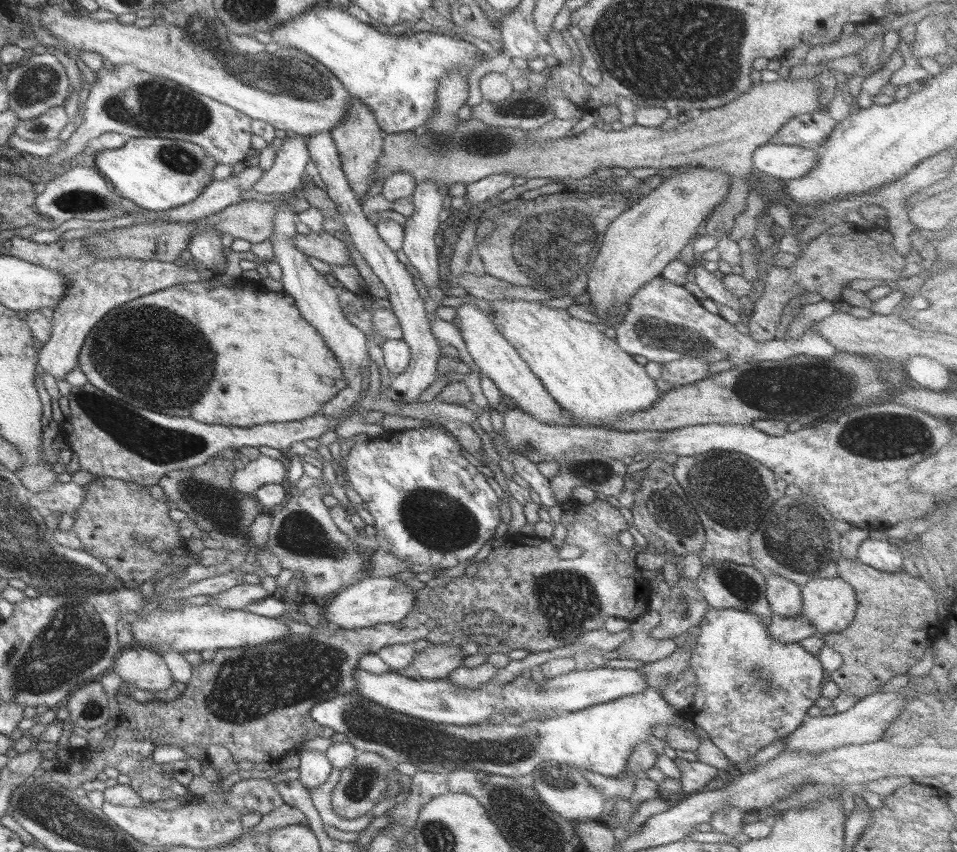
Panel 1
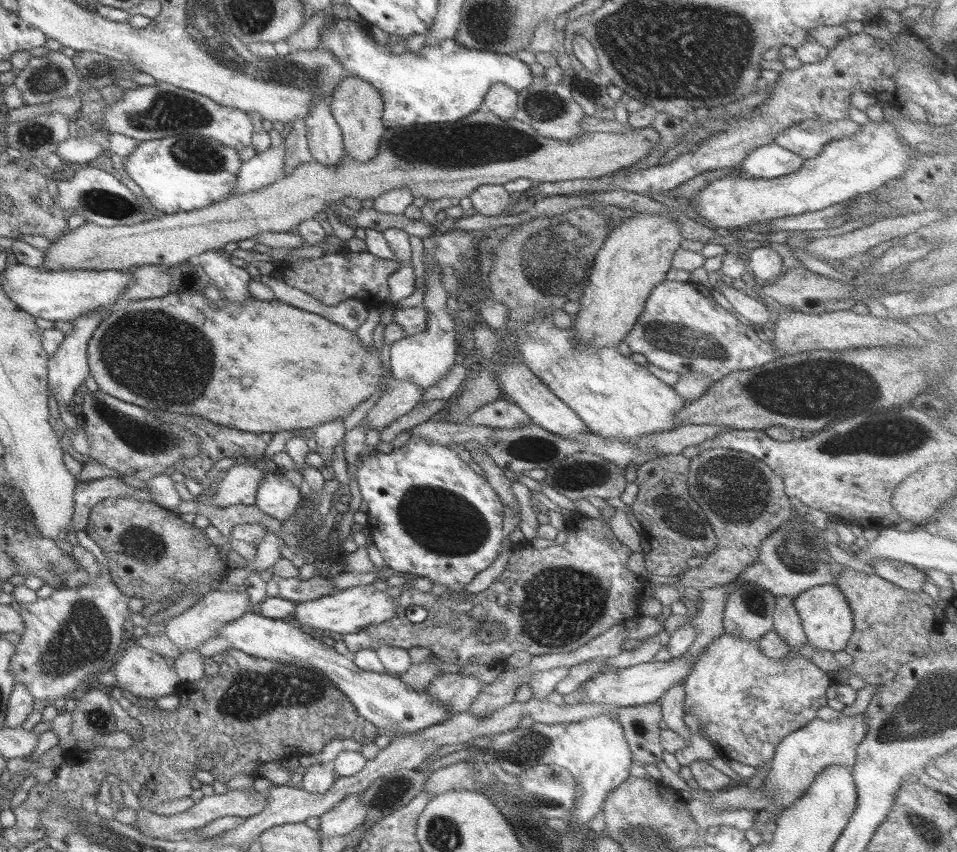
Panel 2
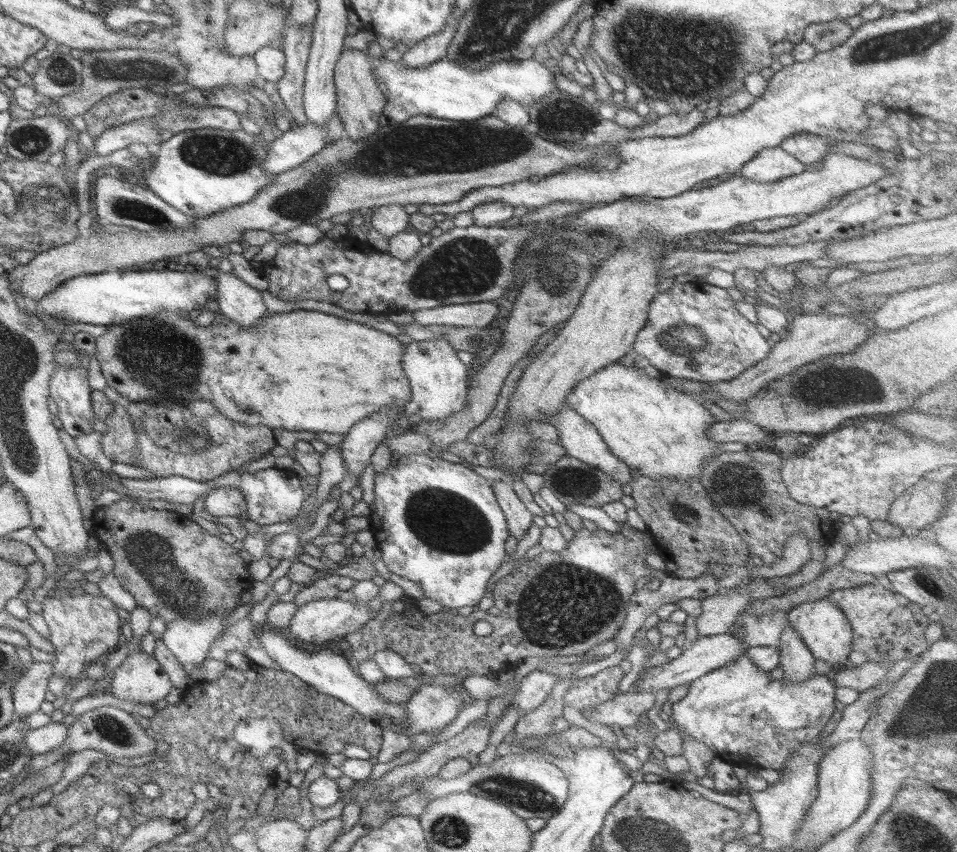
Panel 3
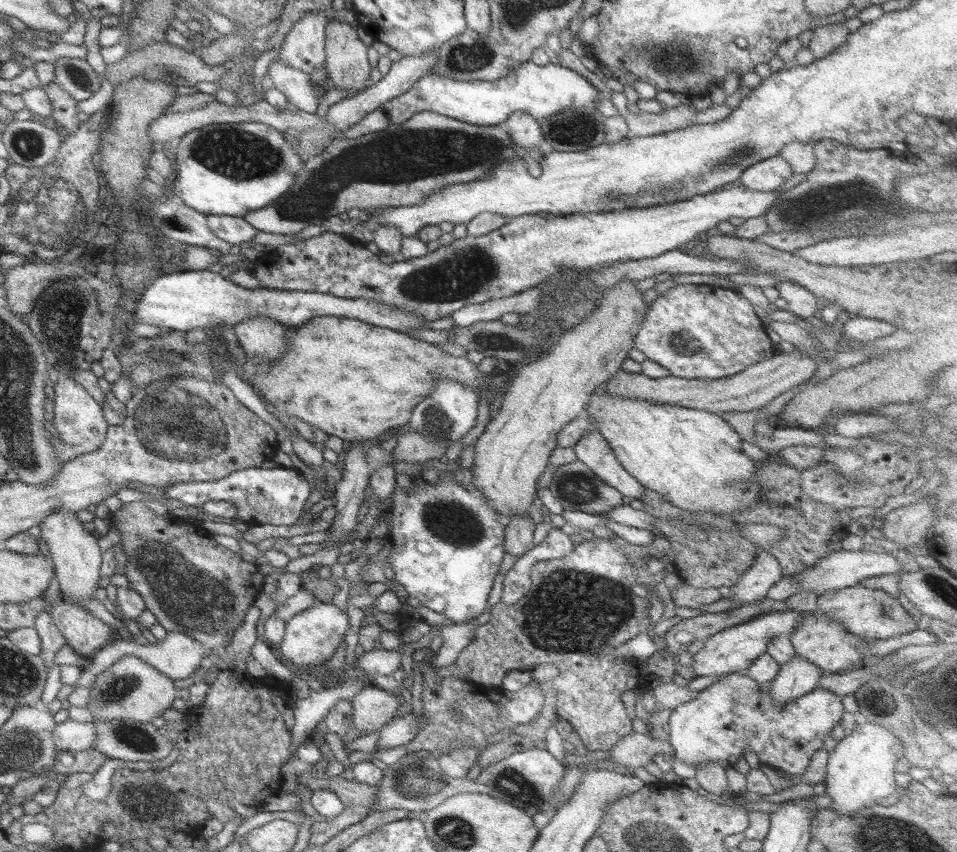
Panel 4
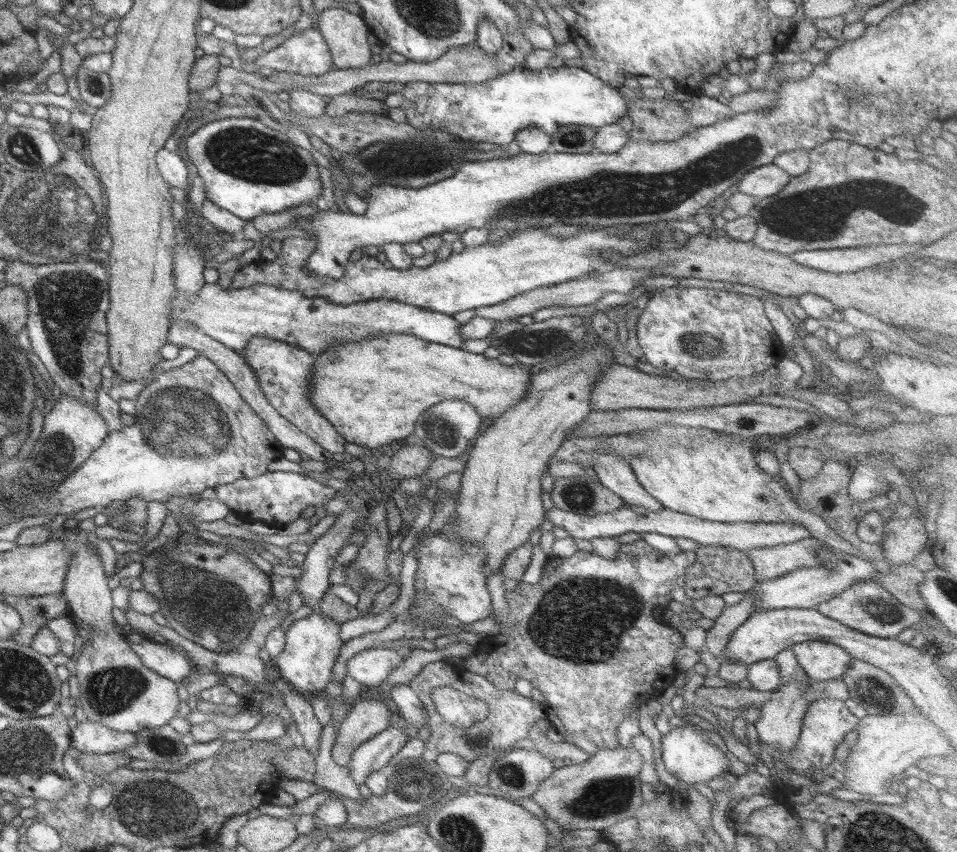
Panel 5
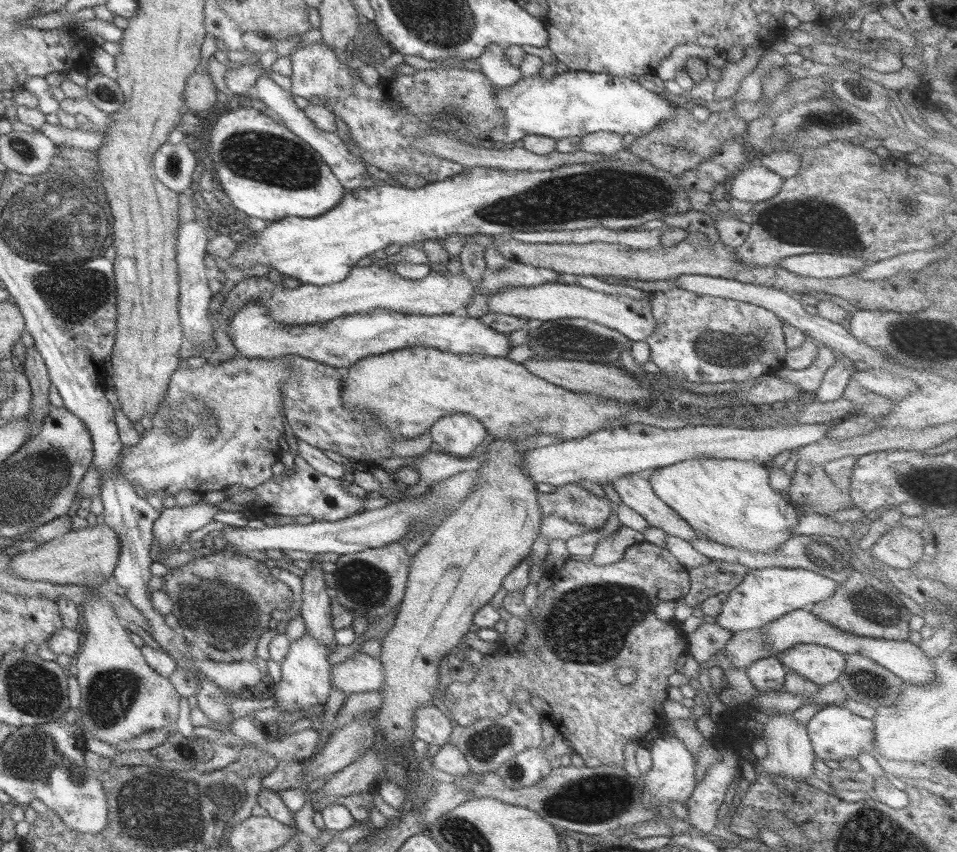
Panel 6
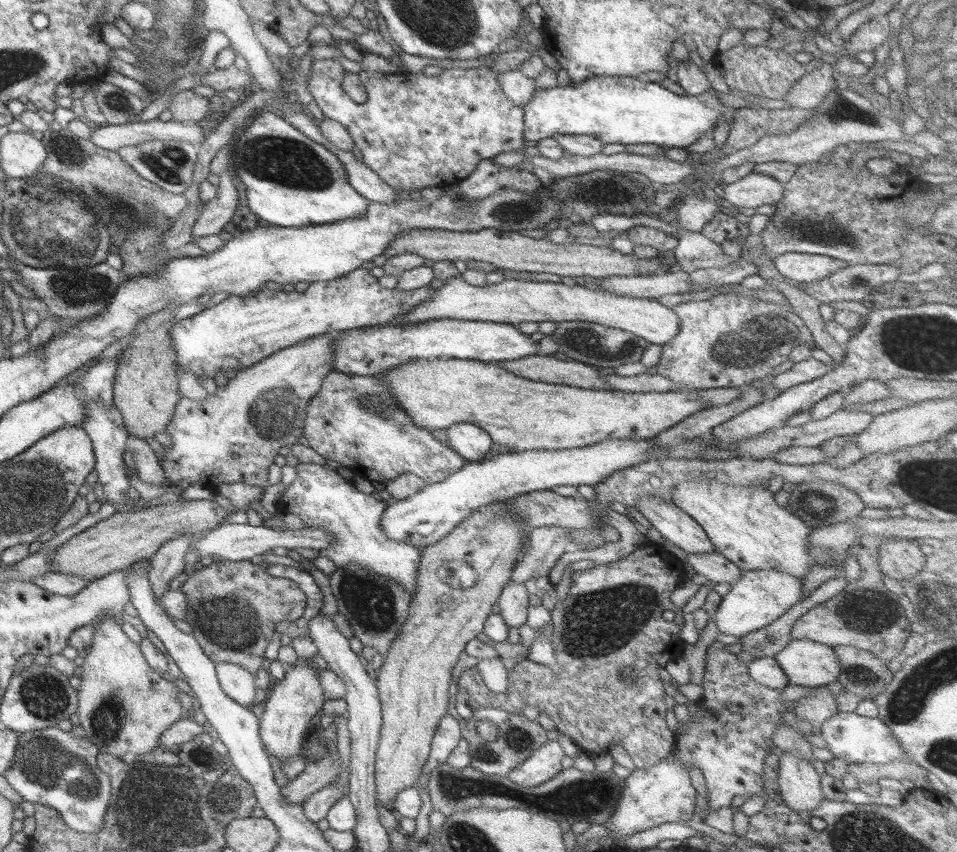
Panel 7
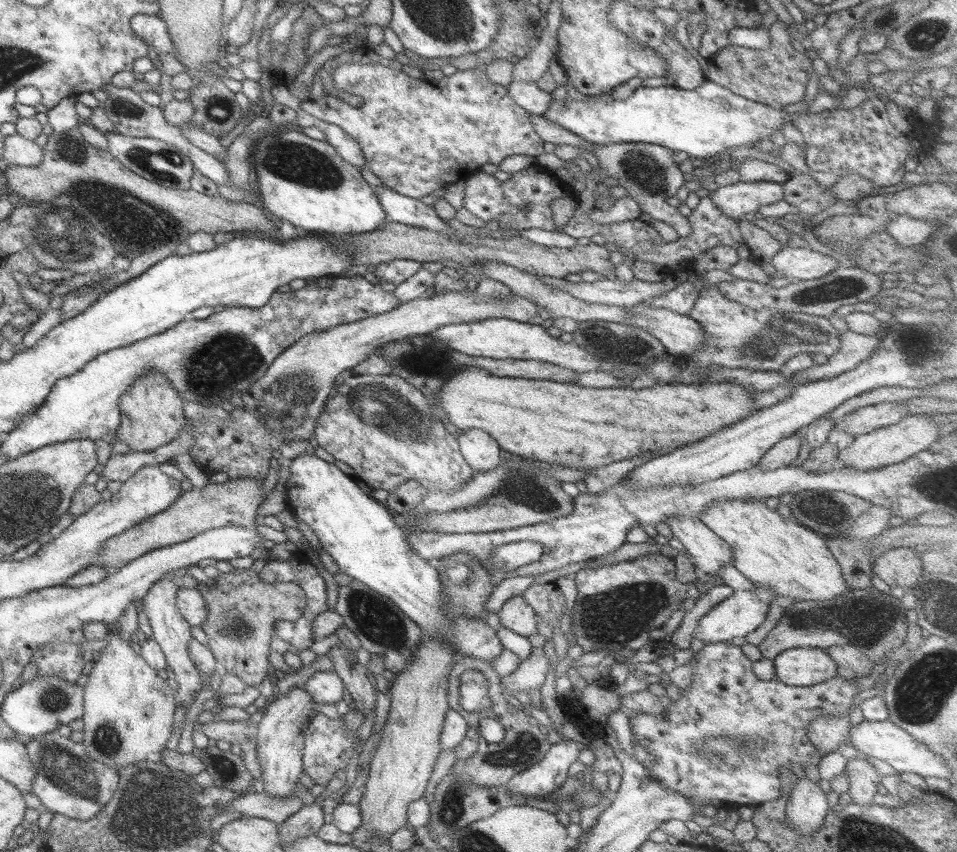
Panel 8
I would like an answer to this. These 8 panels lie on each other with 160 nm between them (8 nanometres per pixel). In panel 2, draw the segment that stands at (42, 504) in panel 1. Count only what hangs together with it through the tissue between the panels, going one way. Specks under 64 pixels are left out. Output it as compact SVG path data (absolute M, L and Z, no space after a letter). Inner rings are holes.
M104 477L77 484L73 493L72 530L82 530L87 524L87 513L100 500L111 496L127 496L133 500L149 500L147 491L132 488L118 478Z

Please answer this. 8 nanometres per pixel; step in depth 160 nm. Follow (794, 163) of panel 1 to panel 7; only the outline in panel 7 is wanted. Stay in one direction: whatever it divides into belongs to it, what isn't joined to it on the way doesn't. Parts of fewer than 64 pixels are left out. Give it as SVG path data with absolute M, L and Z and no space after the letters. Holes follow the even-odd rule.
M751 172L730 182L722 187L723 203L729 202L737 208L757 208L757 206L765 206L765 204L775 204L782 197L782 183L773 180L771 176L765 176L761 173Z

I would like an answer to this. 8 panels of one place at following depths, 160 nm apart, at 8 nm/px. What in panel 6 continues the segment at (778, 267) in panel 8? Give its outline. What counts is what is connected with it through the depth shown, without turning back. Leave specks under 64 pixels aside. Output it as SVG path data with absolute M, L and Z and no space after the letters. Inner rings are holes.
M825 253L788 256L777 265L791 274L817 280L847 276L865 266L863 260L856 256Z

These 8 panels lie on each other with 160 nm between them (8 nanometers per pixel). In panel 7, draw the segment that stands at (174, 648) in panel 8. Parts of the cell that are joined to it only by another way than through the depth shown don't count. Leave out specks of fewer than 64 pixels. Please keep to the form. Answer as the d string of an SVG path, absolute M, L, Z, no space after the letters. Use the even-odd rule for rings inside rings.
M180 534L164 542L148 558L149 568L146 572L153 596L160 604L164 592L169 591L167 584L184 570L183 555L190 546L190 536Z

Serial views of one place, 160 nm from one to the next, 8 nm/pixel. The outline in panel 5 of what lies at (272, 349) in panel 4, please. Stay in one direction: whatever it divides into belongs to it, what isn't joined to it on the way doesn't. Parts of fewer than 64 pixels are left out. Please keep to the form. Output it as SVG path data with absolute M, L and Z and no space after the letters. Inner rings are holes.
M254 337L247 341L241 356L255 376L266 402L281 418L293 424L299 432L306 434L322 449L332 454L340 453L344 456L343 444L346 440L340 434L337 434L333 425L327 422L325 418L321 418L315 412L315 408L309 404L309 381L311 381L311 373L313 373L312 355L301 350L301 348L281 341Z

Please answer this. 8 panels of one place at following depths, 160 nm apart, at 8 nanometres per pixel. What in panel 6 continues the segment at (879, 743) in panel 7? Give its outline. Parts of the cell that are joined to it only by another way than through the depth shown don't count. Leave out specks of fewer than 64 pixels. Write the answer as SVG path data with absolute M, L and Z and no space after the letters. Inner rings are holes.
M825 705L815 711L805 728L816 760L834 760L841 763L845 758L857 758L860 752L871 754L874 747L872 725L871 719L861 718L843 706Z

